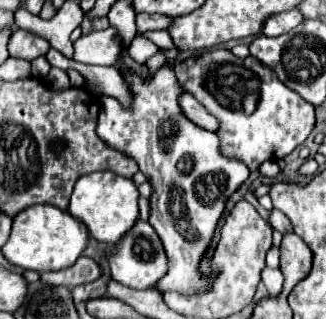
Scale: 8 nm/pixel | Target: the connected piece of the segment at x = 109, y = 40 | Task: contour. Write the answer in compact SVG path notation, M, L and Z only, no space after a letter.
M115 29L81 35L73 43L73 59L87 65L115 65L121 55L121 41Z

